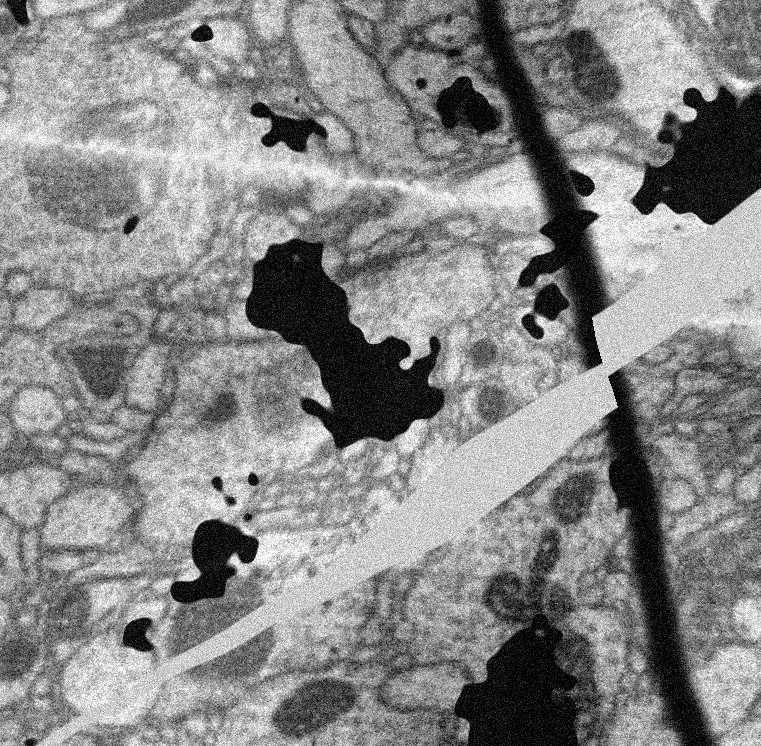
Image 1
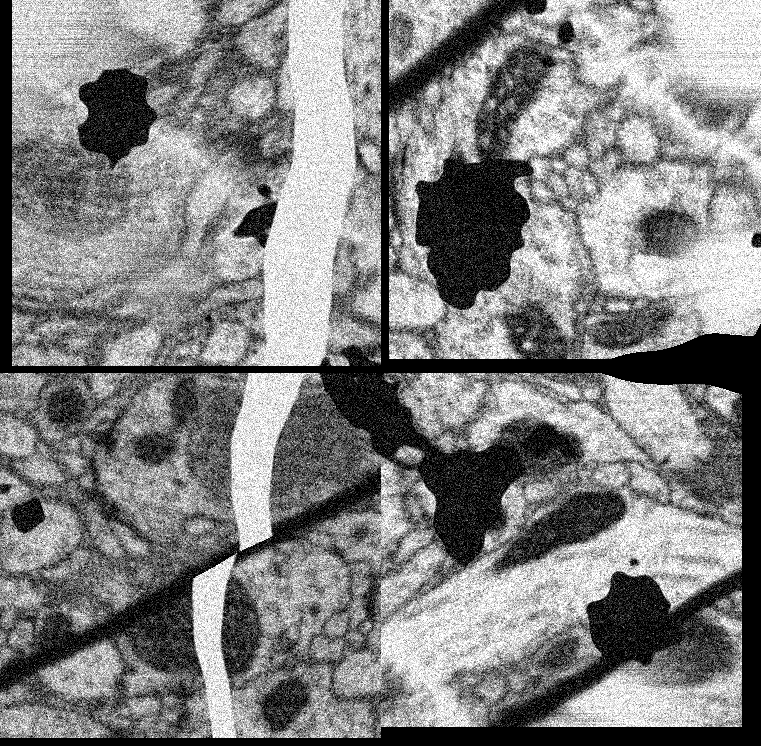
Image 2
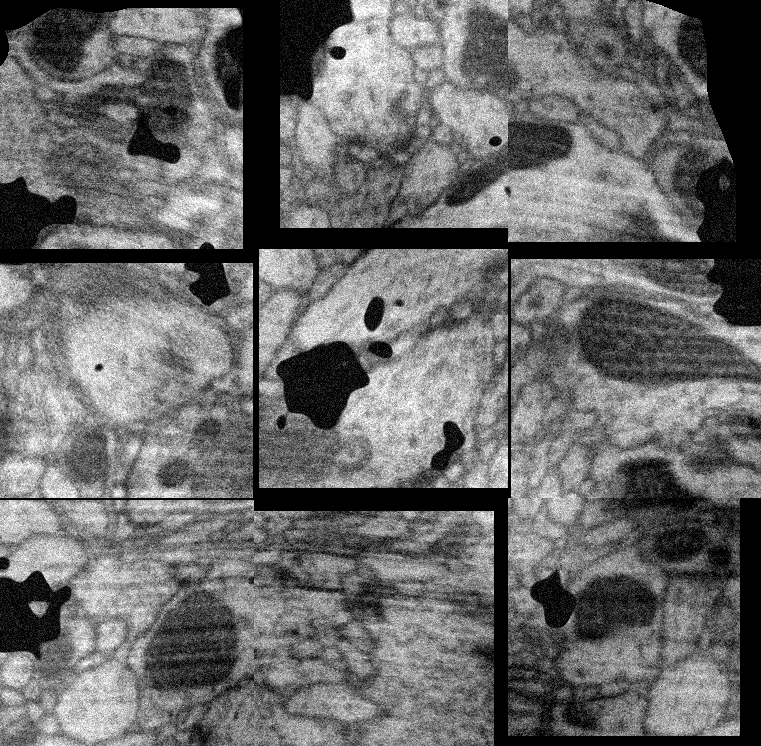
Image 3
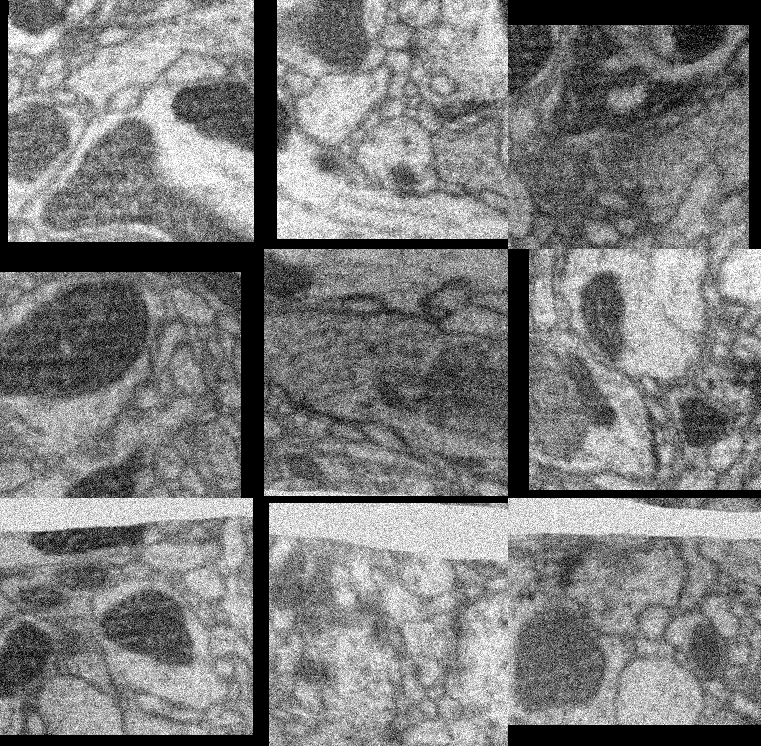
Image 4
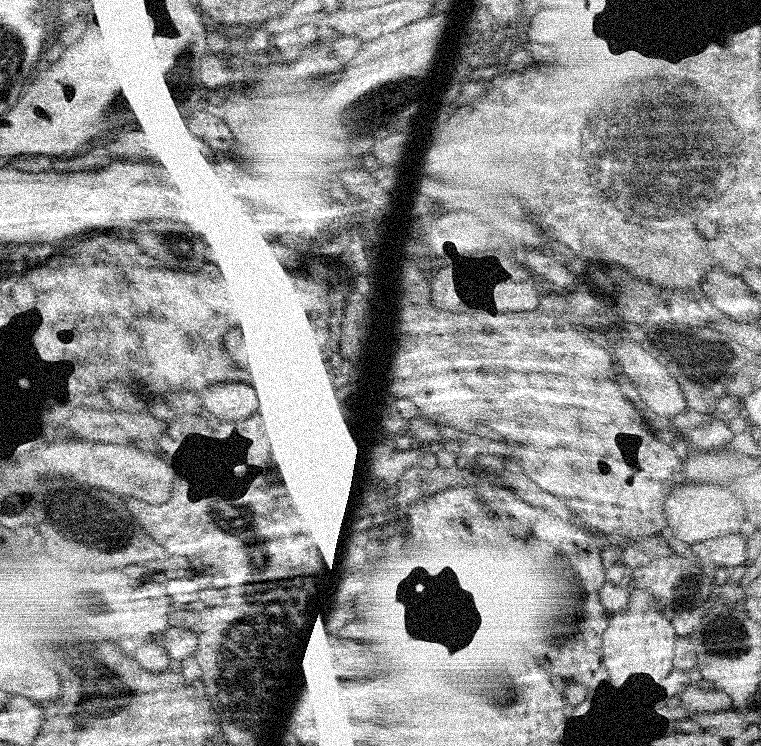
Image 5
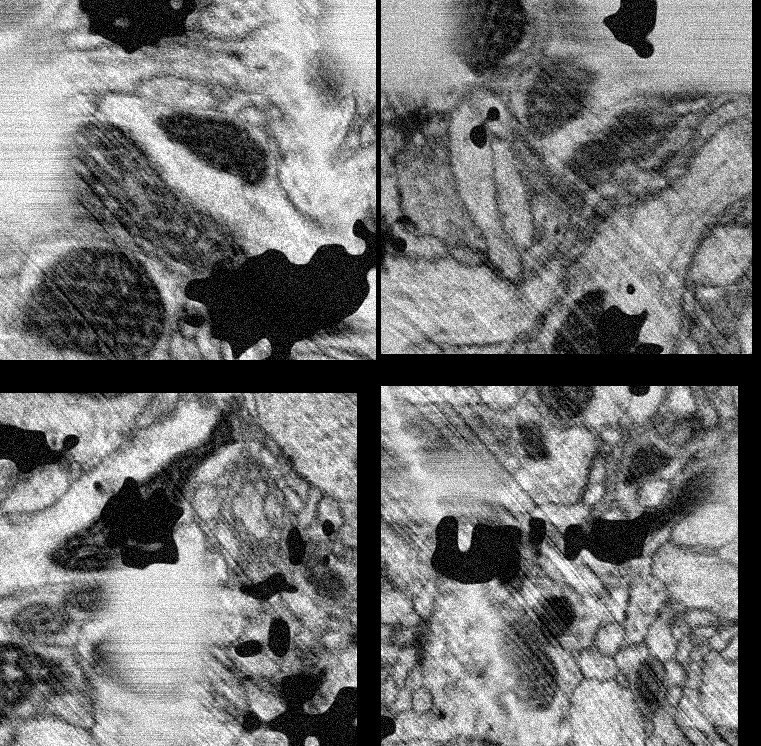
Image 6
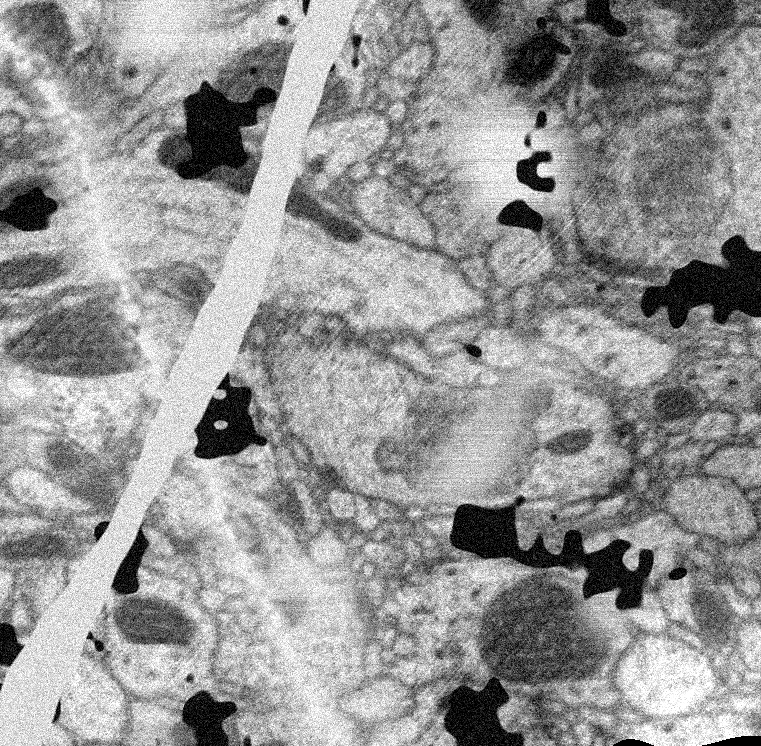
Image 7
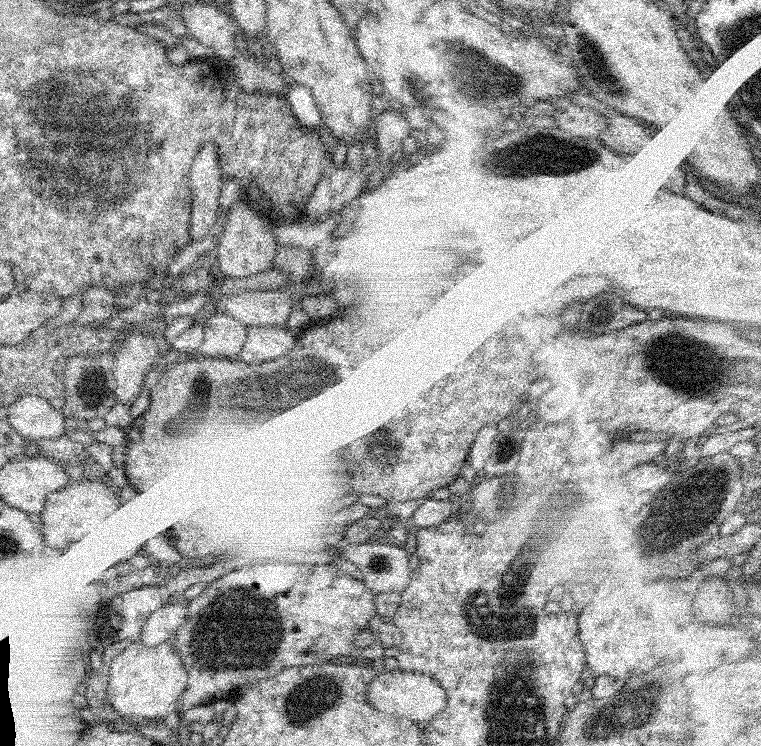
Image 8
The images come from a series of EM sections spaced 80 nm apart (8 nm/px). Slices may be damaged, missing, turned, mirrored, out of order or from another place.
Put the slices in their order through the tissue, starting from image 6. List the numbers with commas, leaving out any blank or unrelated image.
6, 4, 3, 7, 2, 8, 1, 5

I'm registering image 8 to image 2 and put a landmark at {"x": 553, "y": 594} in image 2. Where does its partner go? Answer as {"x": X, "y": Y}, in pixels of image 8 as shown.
{"x": 541, "y": 217}

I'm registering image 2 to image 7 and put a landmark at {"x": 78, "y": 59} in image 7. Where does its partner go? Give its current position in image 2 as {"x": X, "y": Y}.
{"x": 723, "y": 425}

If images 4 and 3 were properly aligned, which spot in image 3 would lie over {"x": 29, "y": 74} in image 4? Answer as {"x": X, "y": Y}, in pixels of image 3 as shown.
{"x": 708, "y": 117}

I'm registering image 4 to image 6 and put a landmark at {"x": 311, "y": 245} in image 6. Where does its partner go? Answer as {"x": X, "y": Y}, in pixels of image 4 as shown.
{"x": 328, "y": 183}

